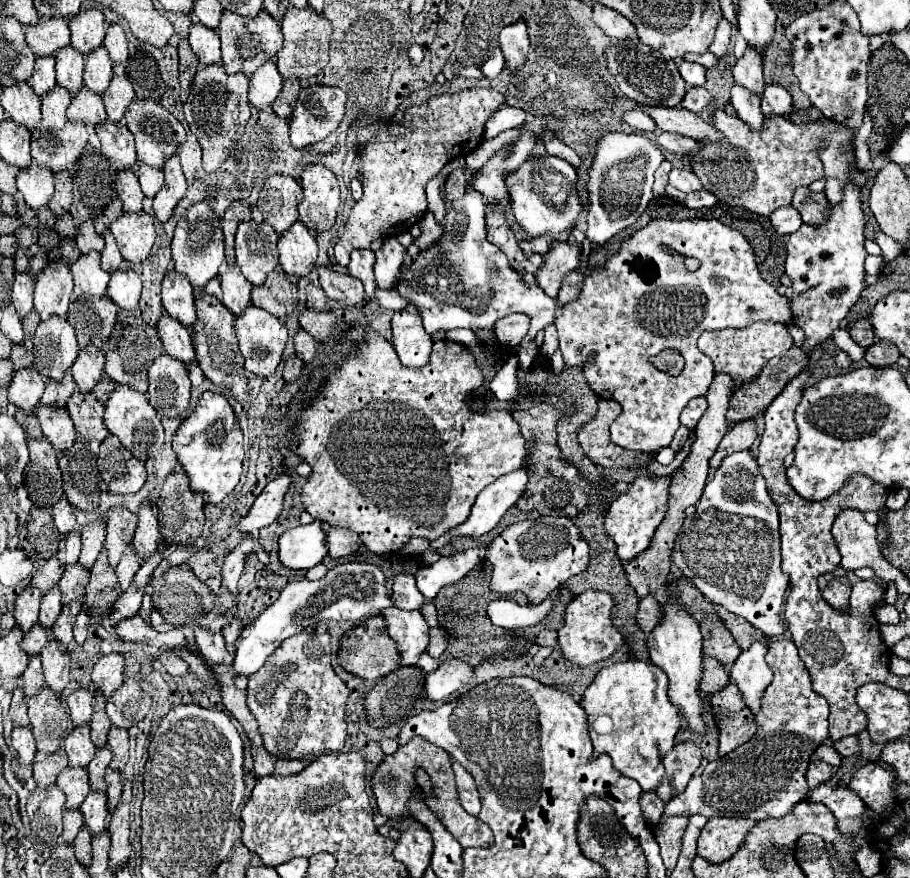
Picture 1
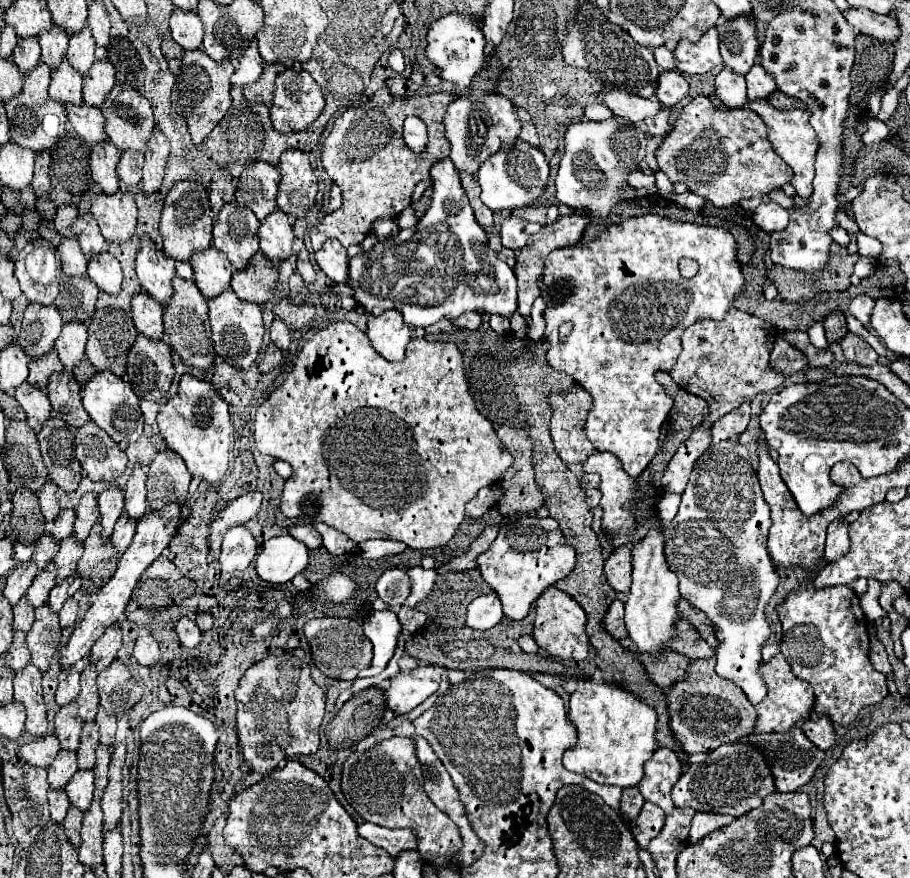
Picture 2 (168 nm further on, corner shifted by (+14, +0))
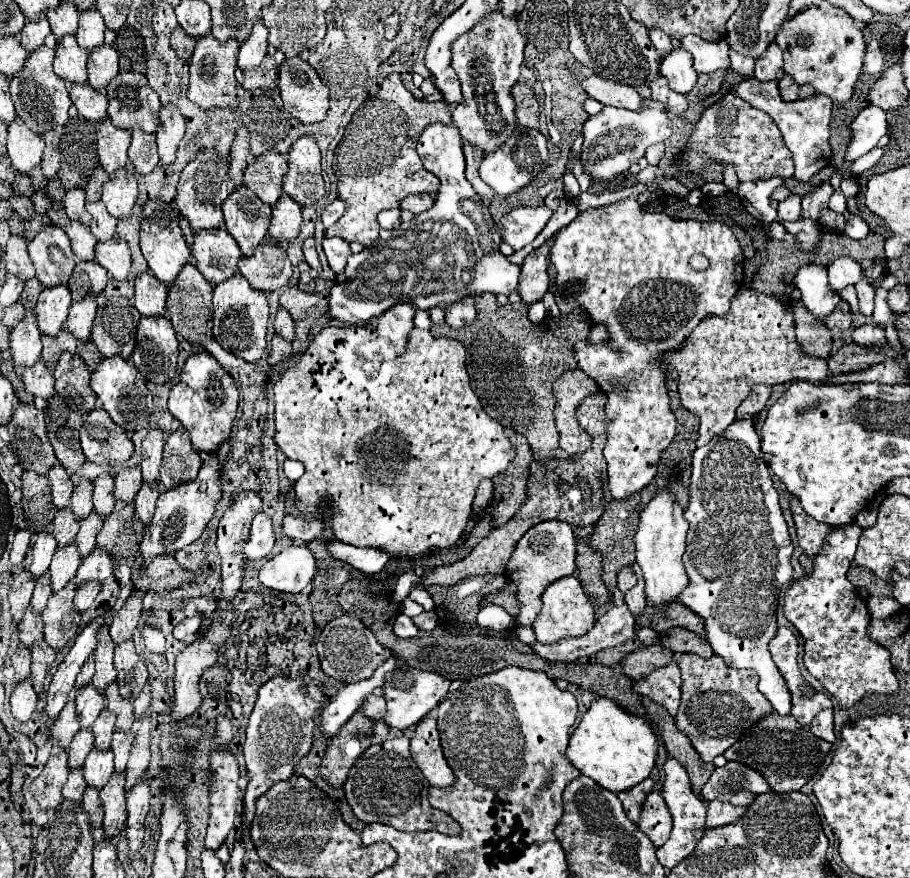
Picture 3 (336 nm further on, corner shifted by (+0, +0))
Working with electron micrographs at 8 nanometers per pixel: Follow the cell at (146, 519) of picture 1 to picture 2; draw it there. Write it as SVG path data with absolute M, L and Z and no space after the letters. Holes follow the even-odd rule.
M134 466L134 472L128 478L126 490L124 490L124 508L130 516L130 520L142 520L142 516L148 512L146 506L146 472L142 470L142 466Z

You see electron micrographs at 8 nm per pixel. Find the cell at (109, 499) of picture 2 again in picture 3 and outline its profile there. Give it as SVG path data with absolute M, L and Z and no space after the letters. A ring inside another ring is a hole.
M140 466L134 468L124 468L116 474L116 488L114 488L114 496L118 500L124 502L132 502L142 486L142 474L140 474Z

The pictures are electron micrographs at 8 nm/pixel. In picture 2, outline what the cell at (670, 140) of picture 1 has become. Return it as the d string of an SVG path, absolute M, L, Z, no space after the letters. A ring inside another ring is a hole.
M662 108L662 112L660 112L656 118L648 118L646 122L642 122L642 128L644 128L650 136L664 138L664 136L668 134L668 130L670 130L668 116L670 116L670 110L668 110L668 108Z

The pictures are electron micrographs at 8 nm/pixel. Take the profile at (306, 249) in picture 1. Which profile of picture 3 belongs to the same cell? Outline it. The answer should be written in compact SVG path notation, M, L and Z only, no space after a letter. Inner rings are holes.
M282 194L282 198L272 206L268 234L280 244L286 244L300 234L300 224L302 224L300 204L290 196Z

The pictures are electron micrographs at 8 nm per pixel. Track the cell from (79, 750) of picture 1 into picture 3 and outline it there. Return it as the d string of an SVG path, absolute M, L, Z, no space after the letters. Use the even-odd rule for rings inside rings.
M86 684L76 690L76 714L82 728L92 728L94 720L106 706L104 692L96 692L94 684Z

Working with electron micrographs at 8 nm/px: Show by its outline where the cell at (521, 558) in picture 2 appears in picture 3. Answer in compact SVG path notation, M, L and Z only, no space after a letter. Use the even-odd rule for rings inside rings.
M556 520L540 522L522 536L512 558L508 560L508 570L506 570L508 580L512 580L518 586L518 600L520 600L520 614L516 618L518 624L530 626L534 622L542 606L540 596L548 584L576 572L574 554L576 554L576 540L572 534L572 526L564 522L556 522Z

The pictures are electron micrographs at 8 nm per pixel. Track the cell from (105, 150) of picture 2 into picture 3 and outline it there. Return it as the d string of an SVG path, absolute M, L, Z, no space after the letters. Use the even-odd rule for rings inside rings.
M108 118L98 122L96 154L108 174L114 174L118 168L126 166L128 146L130 146L130 132L116 128Z

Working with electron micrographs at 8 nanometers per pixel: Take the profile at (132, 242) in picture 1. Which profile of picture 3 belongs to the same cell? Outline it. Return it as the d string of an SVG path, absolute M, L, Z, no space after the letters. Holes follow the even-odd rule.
M118 168L116 176L110 176L110 180L104 184L102 202L106 204L108 212L114 218L124 220L132 214L136 196L138 196L138 186L134 174L130 174L126 168Z

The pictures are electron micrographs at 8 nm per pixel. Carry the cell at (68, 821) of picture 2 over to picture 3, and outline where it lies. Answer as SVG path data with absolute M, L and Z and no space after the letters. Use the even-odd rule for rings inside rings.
M86 788L84 790L84 800L82 800L84 810L90 814L92 818L92 832L96 832L98 828L102 828L102 804L98 798L98 790L96 788Z

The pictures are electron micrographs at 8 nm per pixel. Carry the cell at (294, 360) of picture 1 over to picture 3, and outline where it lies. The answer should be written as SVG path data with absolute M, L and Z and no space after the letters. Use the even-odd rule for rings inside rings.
M274 334L272 338L272 348L270 348L270 354L268 354L268 362L274 366L278 362L282 362L284 358L288 358L292 354L292 346L288 340L284 340L280 334Z

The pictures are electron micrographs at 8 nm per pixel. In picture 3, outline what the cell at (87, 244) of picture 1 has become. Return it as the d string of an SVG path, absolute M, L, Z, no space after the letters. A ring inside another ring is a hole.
M72 188L66 192L66 196L62 198L62 204L66 208L66 214L70 220L80 220L84 224L88 224L90 216L84 208L84 190L82 188Z

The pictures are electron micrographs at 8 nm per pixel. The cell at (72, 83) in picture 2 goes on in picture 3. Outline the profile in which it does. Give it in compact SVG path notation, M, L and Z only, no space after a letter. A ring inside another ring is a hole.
M64 36L64 40L56 42L54 72L60 78L76 84L86 84L88 82L86 60L88 60L88 52L78 48L74 36Z

